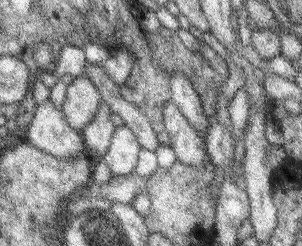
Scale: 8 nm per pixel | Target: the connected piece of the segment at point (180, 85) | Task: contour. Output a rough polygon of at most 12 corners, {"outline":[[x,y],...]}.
{"outline":[[177,71],[168,79],[170,102],[204,139],[209,126],[193,85]]}

